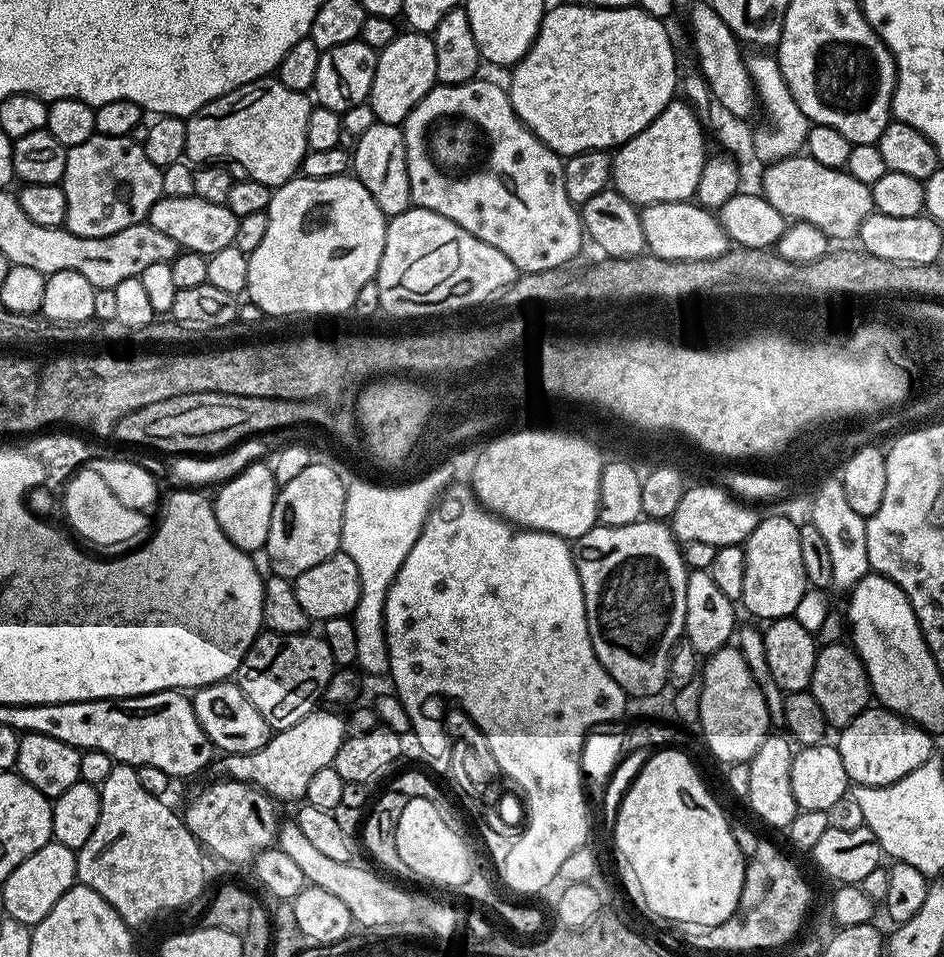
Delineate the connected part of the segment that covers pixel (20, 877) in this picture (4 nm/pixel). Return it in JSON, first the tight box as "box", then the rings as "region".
{"box":[2,842,77,926],"region":[[[50,842],[42,850],[34,850],[26,862],[22,862],[2,882],[2,895],[6,898],[8,919],[35,926],[54,910],[54,902],[62,898],[77,883],[76,852],[61,844]]]}

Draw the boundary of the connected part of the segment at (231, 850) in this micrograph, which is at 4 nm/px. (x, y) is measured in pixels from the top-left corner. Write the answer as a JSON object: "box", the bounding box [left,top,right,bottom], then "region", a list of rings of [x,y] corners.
{"box":[182,778,282,864],"region":[[[227,778],[213,781],[185,806],[182,811],[184,825],[209,853],[212,851],[232,864],[255,861],[260,852],[267,851],[277,843],[277,832],[282,823],[282,816],[276,813],[277,801],[251,784]]]}

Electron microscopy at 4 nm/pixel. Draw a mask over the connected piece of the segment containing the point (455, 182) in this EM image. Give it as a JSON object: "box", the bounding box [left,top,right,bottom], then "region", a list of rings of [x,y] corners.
{"box":[402,78,586,273],"region":[[[483,78],[461,84],[437,83],[426,98],[410,110],[402,127],[410,194],[415,207],[434,210],[434,214],[450,218],[450,222],[494,246],[494,250],[502,250],[502,254],[514,262],[517,273],[571,265],[580,247],[586,244],[586,233],[577,205],[566,198],[564,160],[520,121],[503,83],[495,84]]]}

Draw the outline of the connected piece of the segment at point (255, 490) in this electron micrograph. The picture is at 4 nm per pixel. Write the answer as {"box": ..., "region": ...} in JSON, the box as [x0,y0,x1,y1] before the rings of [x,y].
{"box":[214,462,278,554],"region":[[[257,462],[249,468],[243,468],[239,474],[232,479],[224,481],[219,485],[217,496],[214,496],[214,507],[218,526],[243,552],[249,554],[259,553],[264,547],[266,538],[270,534],[270,514],[274,514],[274,502],[278,485],[271,467],[267,463]]]}

